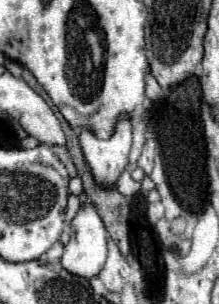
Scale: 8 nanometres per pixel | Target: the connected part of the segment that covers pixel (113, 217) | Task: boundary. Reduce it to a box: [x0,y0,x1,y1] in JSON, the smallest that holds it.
[22,70,130,254]

